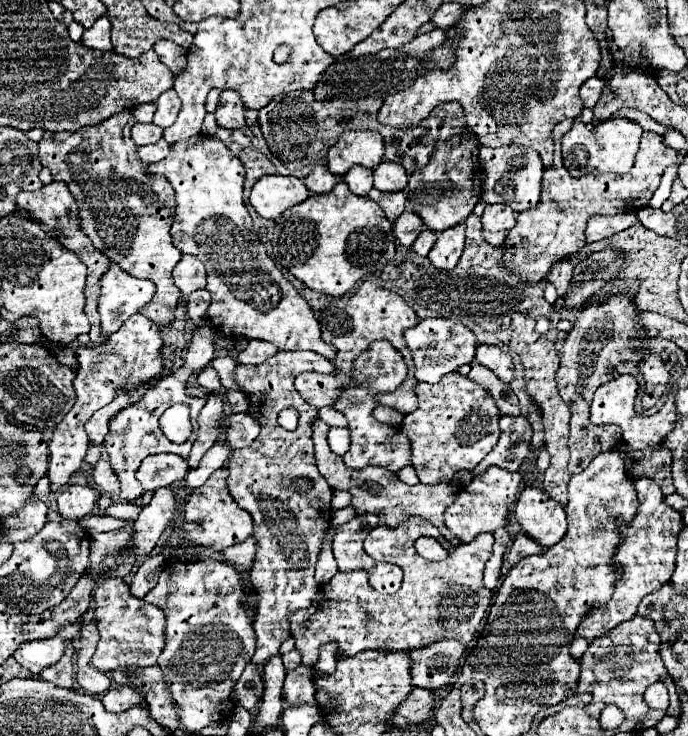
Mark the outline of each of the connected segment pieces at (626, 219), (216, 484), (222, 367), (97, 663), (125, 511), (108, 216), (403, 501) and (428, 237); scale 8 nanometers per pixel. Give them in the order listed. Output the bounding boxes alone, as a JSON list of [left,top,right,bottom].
[[586,212,636,242],[184,468,252,552],[212,354,238,390],[92,578,164,672],[108,502,142,520],[38,110,182,324],[312,420,460,546],[412,228,438,256]]

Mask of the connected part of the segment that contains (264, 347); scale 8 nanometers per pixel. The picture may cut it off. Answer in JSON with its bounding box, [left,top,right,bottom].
[238,340,278,364]

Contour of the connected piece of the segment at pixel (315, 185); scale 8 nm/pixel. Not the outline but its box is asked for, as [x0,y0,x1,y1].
[304,166,342,194]

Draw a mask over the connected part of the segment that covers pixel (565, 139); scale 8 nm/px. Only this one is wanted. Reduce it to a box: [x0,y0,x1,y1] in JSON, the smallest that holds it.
[562,118,642,176]

